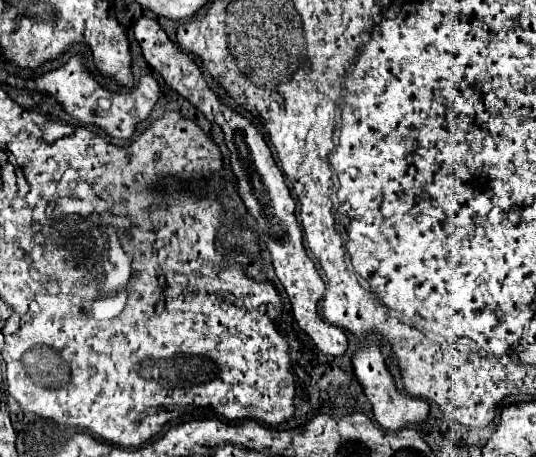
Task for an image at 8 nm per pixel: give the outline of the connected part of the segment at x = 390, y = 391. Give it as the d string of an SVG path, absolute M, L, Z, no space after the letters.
M365 346L361 350L355 352L353 356L353 370L357 374L357 380L361 382L363 386L363 392L365 396L369 398L371 406L373 406L373 414L375 414L375 420L387 428L387 430L401 430L409 424L421 424L427 420L429 416L429 404L425 400L419 400L419 398L411 398L411 396L405 396L405 394L399 394L395 384L393 384L393 378L385 366L385 358L379 350L379 346Z

